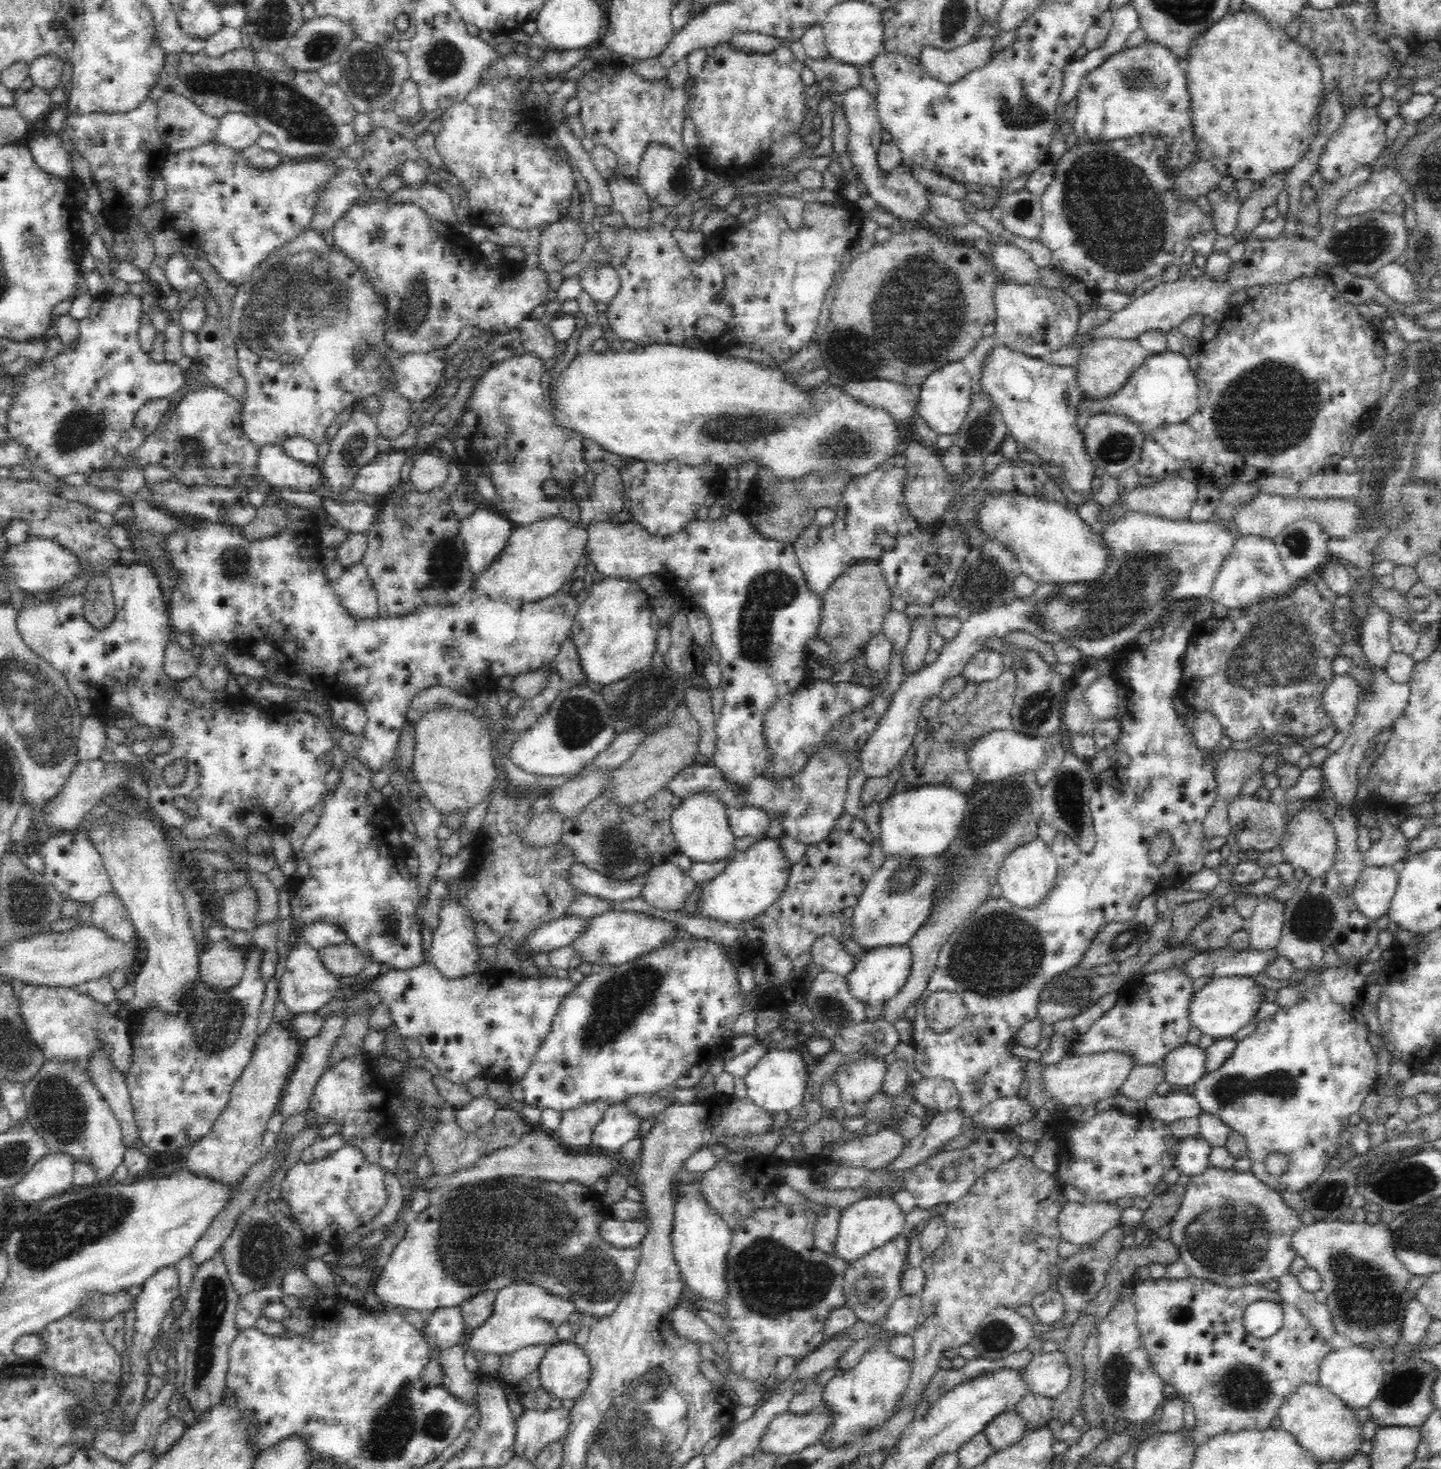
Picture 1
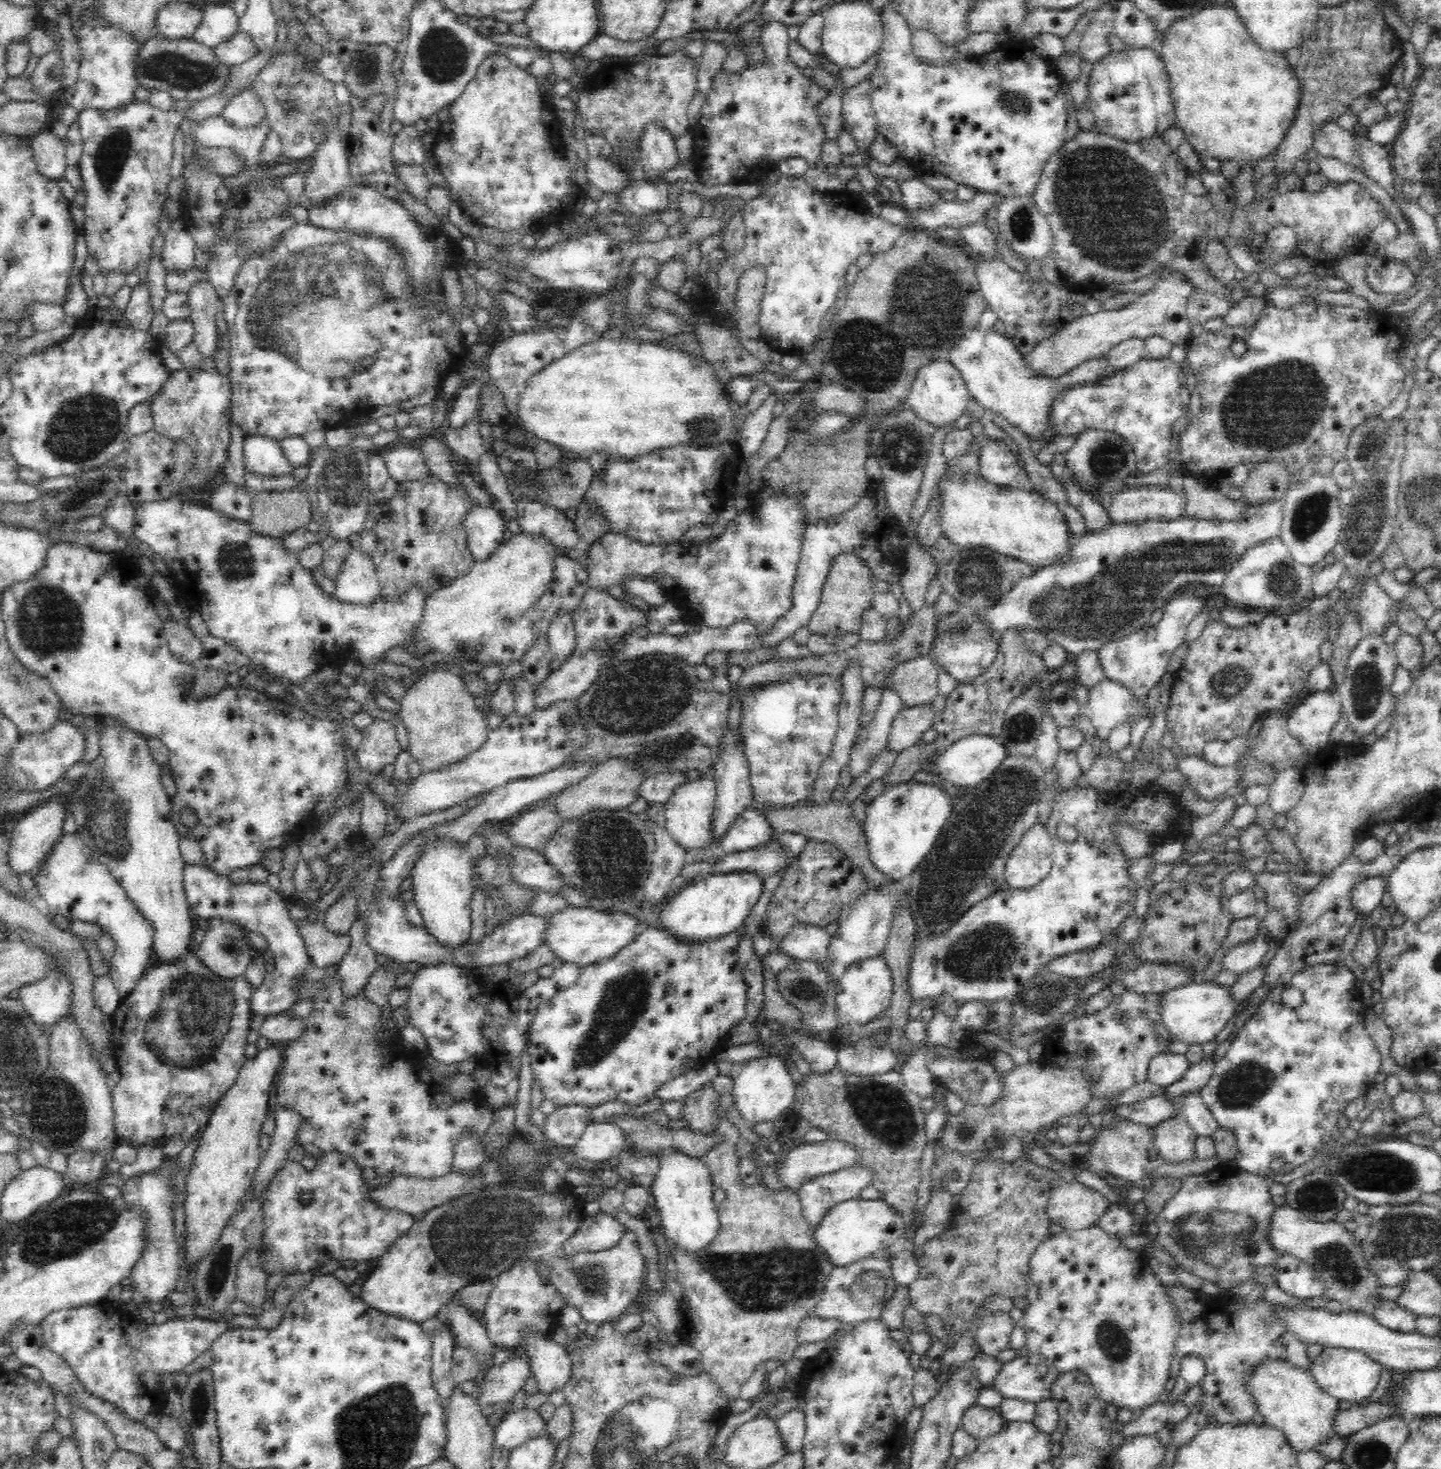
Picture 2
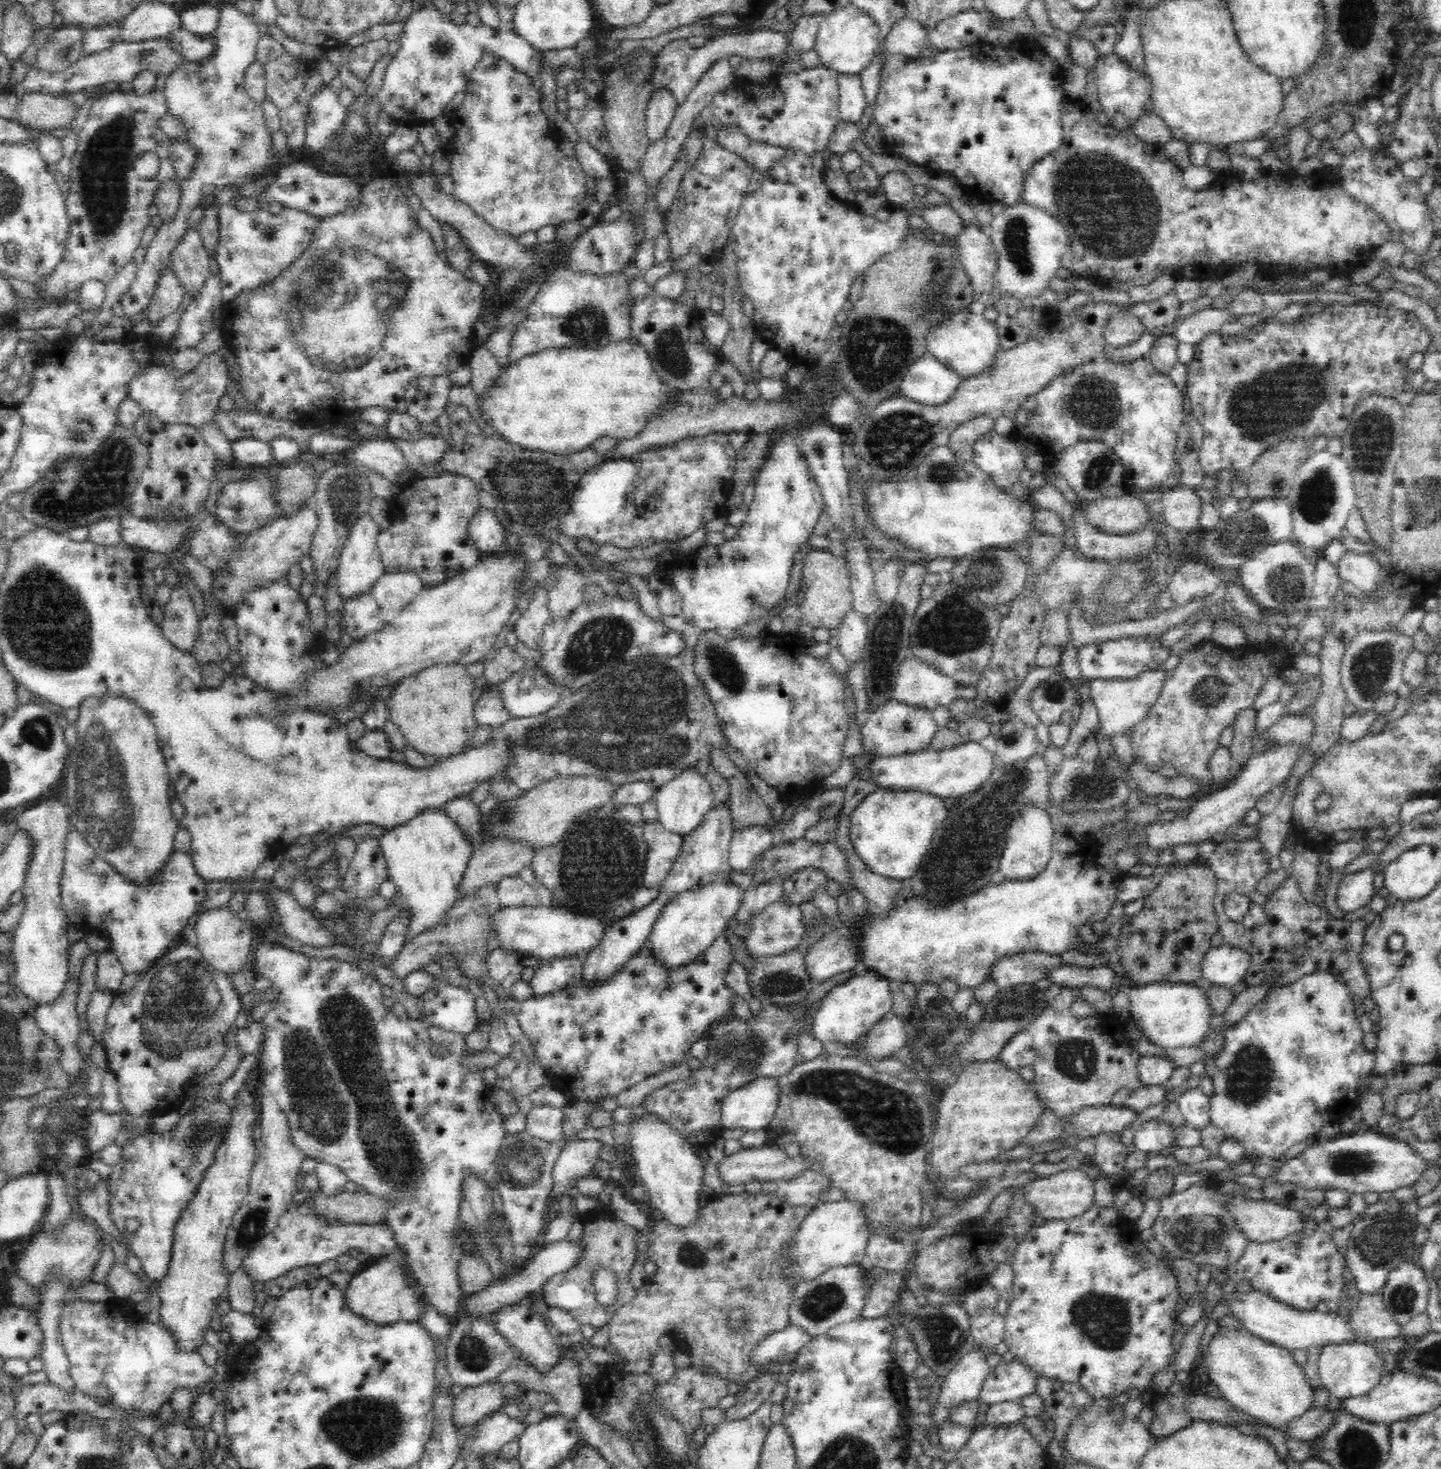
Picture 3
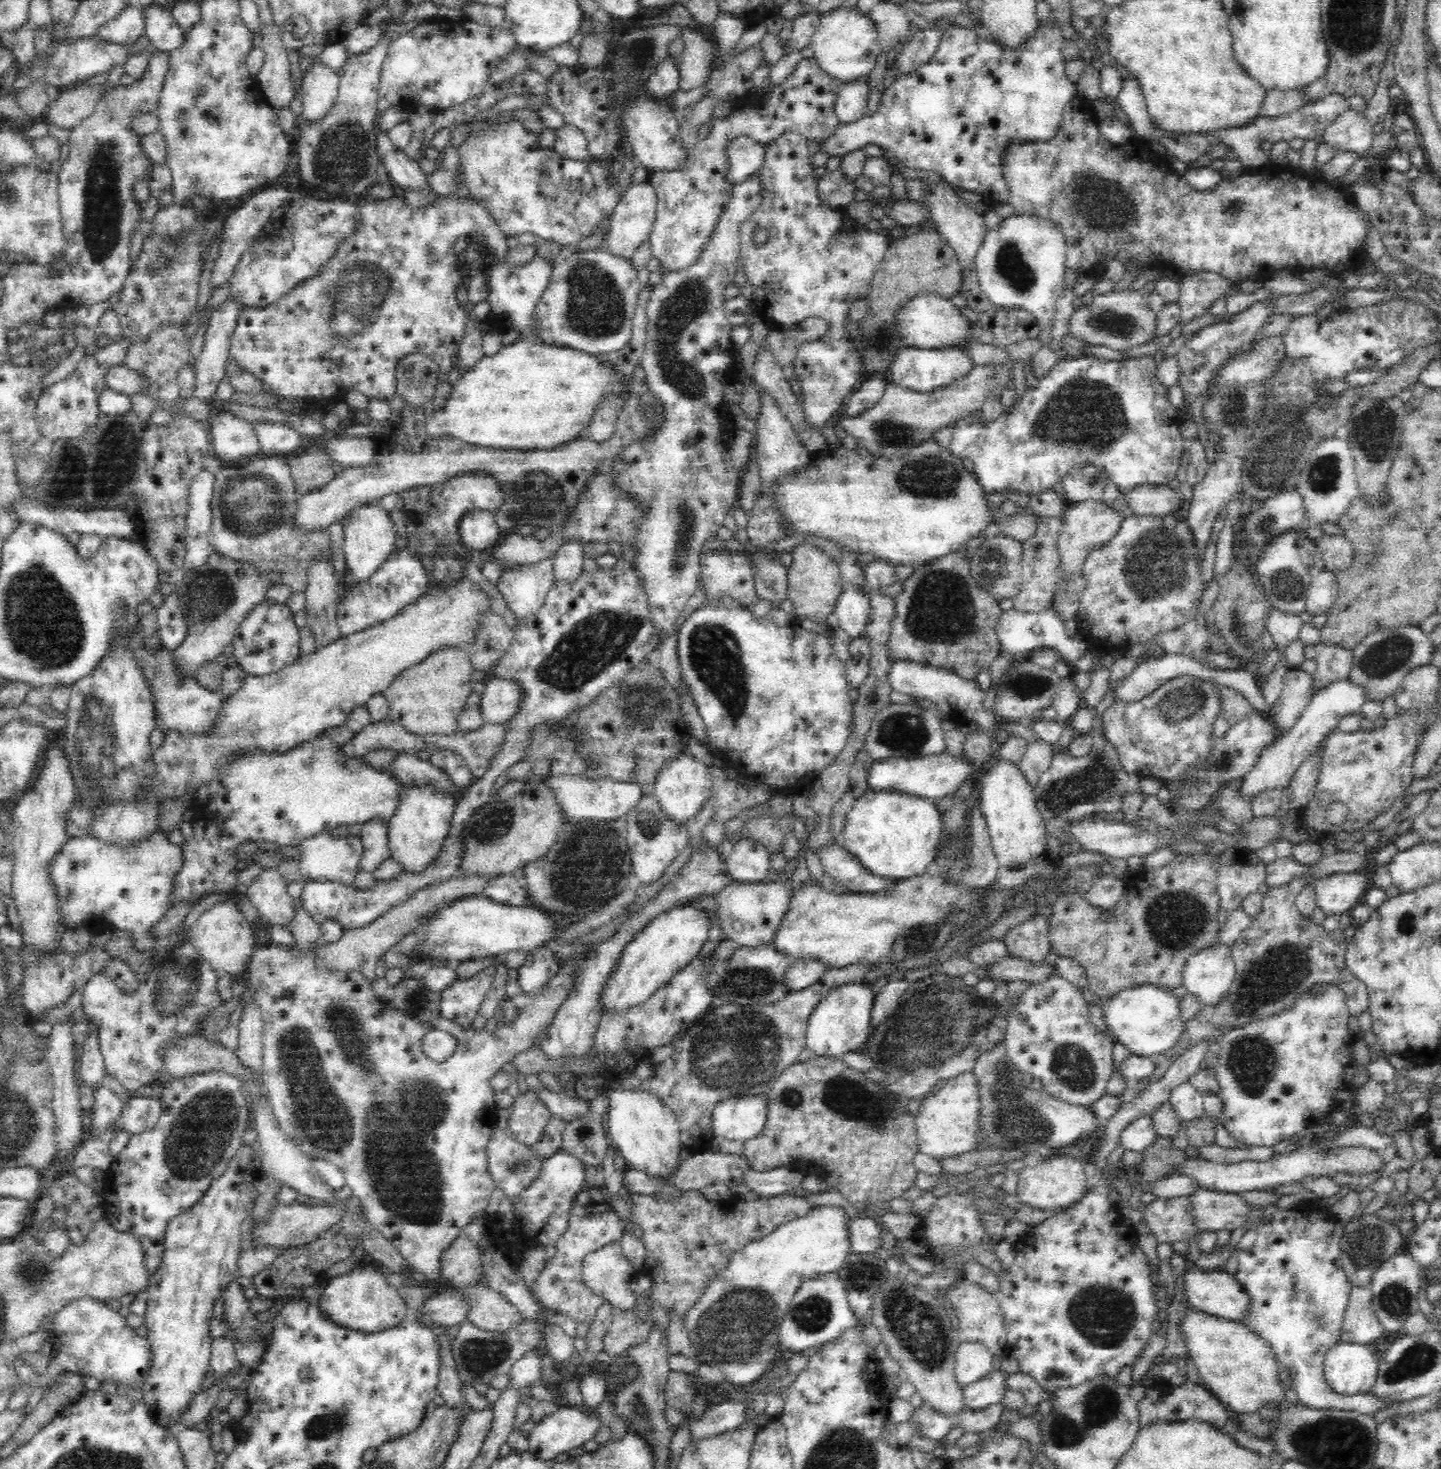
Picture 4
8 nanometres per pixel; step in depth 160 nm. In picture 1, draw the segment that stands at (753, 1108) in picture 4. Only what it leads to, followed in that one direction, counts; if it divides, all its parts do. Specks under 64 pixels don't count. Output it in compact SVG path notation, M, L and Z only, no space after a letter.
M788 1049L766 1051L756 1060L756 1064L742 1076L746 1085L746 1098L752 1104L756 1104L758 1108L766 1110L772 1118L778 1112L787 1112L800 1105L805 1092L805 1080L808 1077L805 1065L804 1057L796 1051Z

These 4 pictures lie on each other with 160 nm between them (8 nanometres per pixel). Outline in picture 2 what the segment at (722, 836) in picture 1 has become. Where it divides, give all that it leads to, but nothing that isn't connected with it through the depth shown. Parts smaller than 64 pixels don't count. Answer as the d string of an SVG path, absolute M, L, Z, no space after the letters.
M700 777L698 780L683 780L676 784L670 796L662 802L664 809L664 826L666 830L688 850L700 846L708 838L710 812L713 810L715 798L715 781L710 777Z

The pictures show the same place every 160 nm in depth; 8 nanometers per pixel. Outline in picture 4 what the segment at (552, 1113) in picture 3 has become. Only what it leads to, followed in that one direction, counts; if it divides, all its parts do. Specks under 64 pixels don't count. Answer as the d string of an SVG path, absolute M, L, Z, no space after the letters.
M526 1089L514 1096L511 1105L510 1114L506 1118L506 1128L510 1131L510 1137L518 1144L532 1144L534 1140L538 1140L540 1130L551 1115L550 1110L540 1103L536 1095Z

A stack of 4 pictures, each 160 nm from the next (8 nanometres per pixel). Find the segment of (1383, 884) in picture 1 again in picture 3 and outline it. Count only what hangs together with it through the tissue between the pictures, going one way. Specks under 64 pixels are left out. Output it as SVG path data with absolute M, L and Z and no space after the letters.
M1368 867L1343 874L1336 890L1336 908L1344 912L1356 911L1369 903L1376 894L1373 878L1375 871L1374 868Z

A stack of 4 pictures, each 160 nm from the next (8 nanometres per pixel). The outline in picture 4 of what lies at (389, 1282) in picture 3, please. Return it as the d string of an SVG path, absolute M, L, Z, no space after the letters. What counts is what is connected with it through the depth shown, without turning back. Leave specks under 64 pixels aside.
M372 1267L332 1277L316 1303L318 1317L322 1317L326 1323L332 1323L346 1331L366 1334L382 1332L396 1326L404 1319L406 1308L407 1305L402 1304L400 1295Z

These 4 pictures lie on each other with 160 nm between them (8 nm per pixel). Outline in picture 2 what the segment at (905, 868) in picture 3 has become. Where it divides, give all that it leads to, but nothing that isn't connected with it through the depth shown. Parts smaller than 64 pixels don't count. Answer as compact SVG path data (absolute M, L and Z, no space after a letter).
M912 778L907 782L889 784L878 796L867 802L860 820L863 842L875 868L882 874L892 876L895 880L906 880L914 868L924 859L926 852L932 848L942 824L950 814L952 798L948 791L932 784L922 783Z

